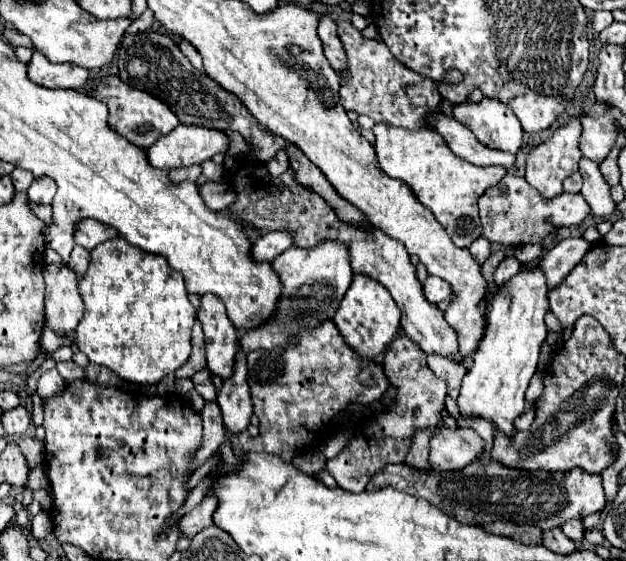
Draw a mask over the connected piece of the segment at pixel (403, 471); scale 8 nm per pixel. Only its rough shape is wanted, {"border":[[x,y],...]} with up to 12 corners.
{"border":[[501,462],[435,472],[387,464],[393,486],[461,524],[541,530],[601,512],[601,476]]}

